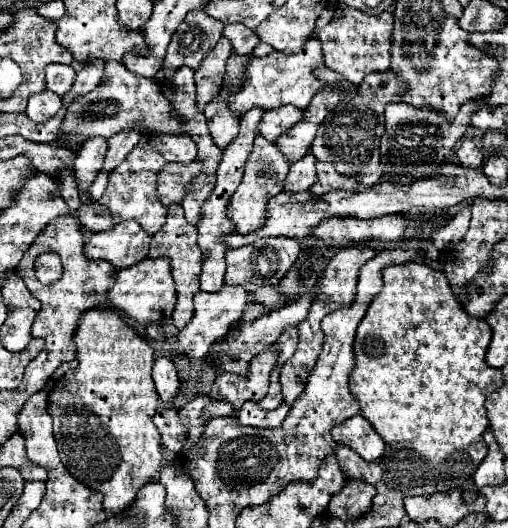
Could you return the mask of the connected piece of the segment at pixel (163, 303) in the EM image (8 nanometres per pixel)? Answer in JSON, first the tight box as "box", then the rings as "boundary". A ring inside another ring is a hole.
{"box":[97,258,177,324],"boundary":[[[145,258],[135,266],[117,270],[117,278],[113,288],[107,292],[107,300],[97,308],[103,310],[113,304],[113,308],[117,308],[119,314],[123,314],[123,318],[131,318],[139,324],[147,324],[147,322],[165,324],[171,318],[171,312],[175,308],[175,298],[177,294],[175,294],[171,268],[169,268],[169,258],[155,258],[155,260]]]}

